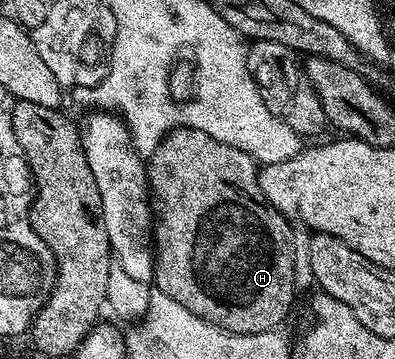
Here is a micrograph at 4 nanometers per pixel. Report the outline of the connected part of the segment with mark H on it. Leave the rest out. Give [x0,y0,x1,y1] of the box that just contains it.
[146,128,296,334]

